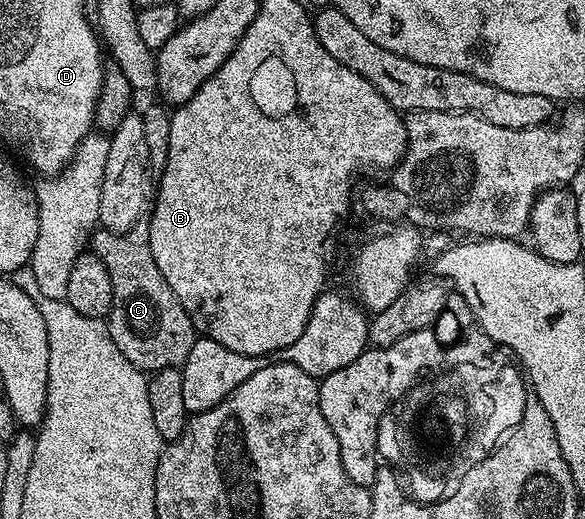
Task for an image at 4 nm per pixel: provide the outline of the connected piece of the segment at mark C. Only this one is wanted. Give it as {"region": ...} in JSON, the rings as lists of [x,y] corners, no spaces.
{"region":[[[140,222],[130,231],[95,230],[92,235],[92,254],[104,261],[112,277],[114,308],[109,313],[108,326],[112,341],[122,350],[124,357],[128,357],[128,361],[132,361],[132,365],[136,365],[144,373],[153,373],[169,367],[181,368],[188,353],[192,353],[196,332],[194,323],[180,305],[176,293],[172,293],[168,281],[164,281],[164,273],[156,269],[156,257],[152,257],[150,248],[149,222]]]}

